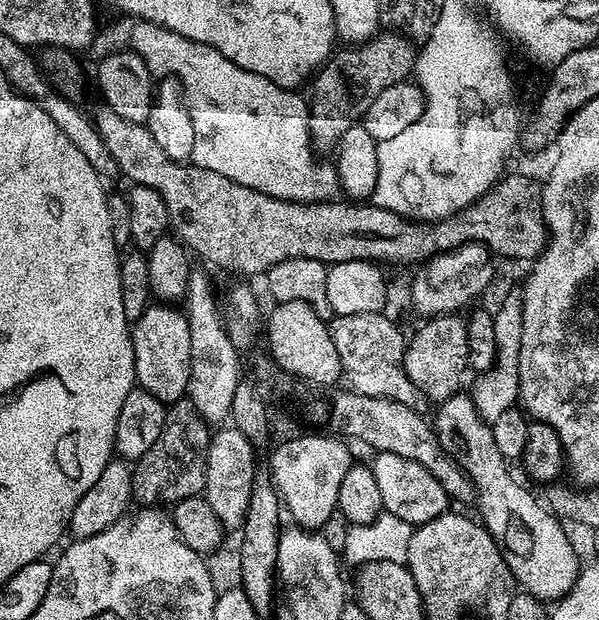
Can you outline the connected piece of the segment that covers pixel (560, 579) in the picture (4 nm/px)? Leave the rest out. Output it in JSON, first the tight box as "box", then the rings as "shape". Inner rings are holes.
{"box":[434,391,582,603],"shape":[[[464,391],[453,393],[445,401],[439,402],[437,409],[440,410],[436,413],[434,430],[437,441],[444,451],[451,455],[455,454],[456,444],[459,443],[460,437],[462,440],[468,441],[468,465],[466,463],[463,466],[463,471],[472,483],[475,493],[474,505],[480,508],[479,520],[500,548],[500,553],[506,559],[512,572],[513,582],[523,592],[528,593],[531,597],[536,597],[539,601],[545,603],[559,601],[574,587],[582,568],[582,560],[580,561],[579,555],[576,554],[576,549],[572,546],[567,531],[563,529],[564,525],[545,504],[542,504],[541,498],[539,501],[522,482],[516,481],[515,475],[508,470],[509,458],[504,457],[495,443],[493,426],[480,417],[473,398],[467,392],[466,394]]]}

